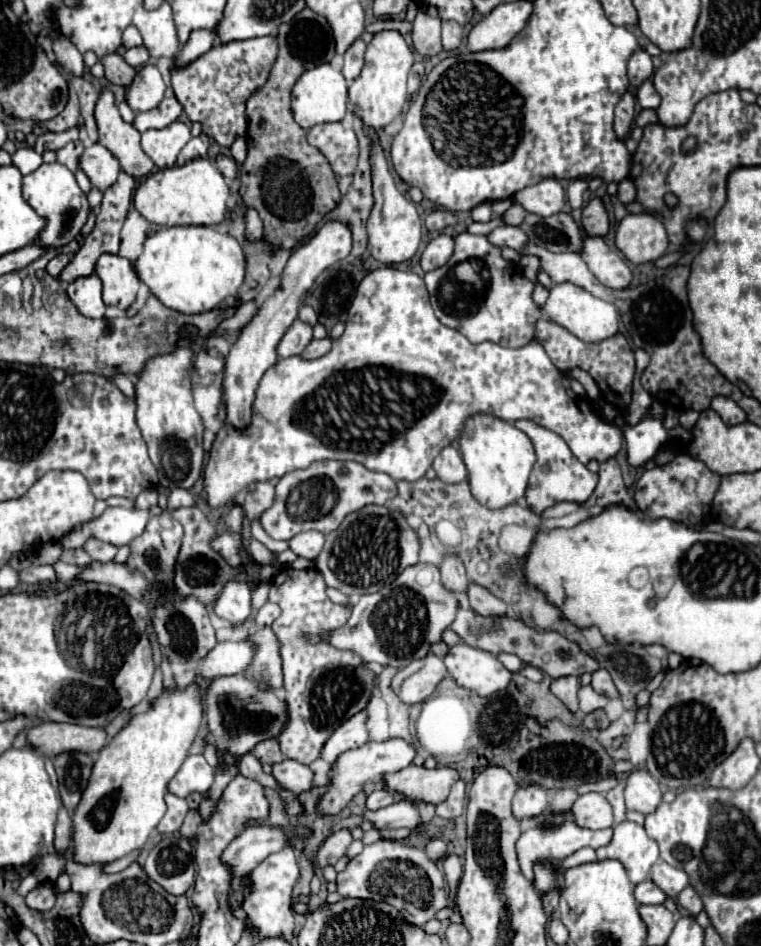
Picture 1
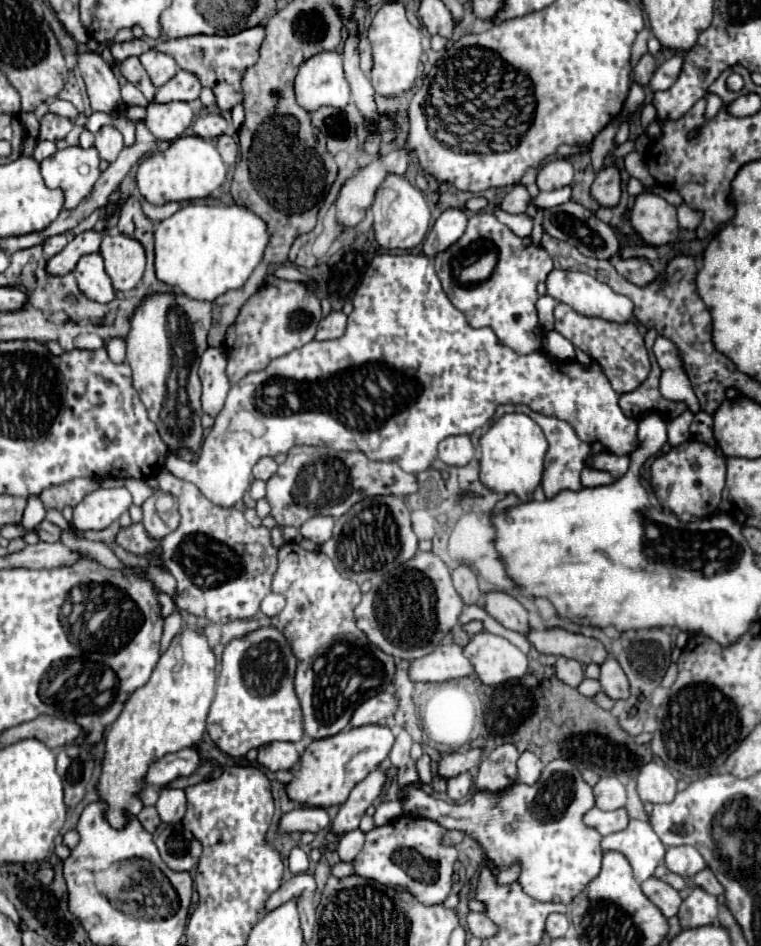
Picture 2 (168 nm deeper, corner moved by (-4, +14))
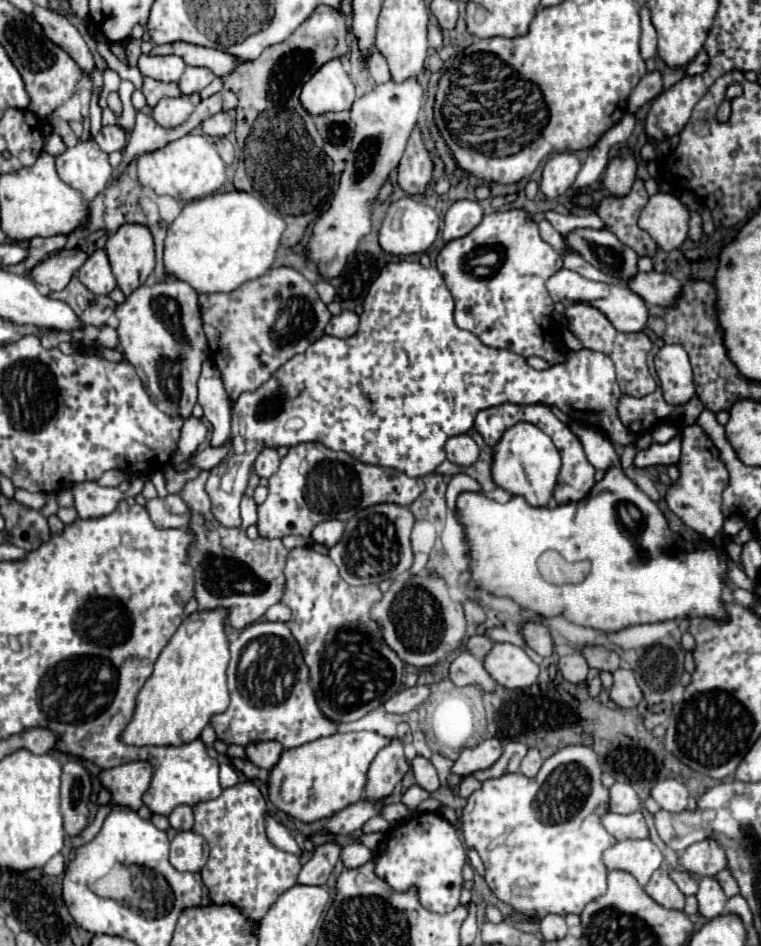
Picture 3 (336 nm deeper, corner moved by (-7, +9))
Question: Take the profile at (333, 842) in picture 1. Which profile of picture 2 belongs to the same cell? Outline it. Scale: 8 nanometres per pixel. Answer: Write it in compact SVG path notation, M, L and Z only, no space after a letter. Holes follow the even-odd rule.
M377 767L359 785L355 785L349 799L341 805L339 813L335 815L331 831L333 833L347 833L347 831L357 829L367 807L381 795L385 781L387 781L387 773L381 767Z

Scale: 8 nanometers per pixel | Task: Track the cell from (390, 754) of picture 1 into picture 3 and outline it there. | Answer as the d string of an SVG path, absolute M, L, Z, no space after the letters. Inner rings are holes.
M336 732L306 746L286 750L268 778L272 804L302 822L334 816L338 810L362 798L368 766L388 742L390 738L376 732Z

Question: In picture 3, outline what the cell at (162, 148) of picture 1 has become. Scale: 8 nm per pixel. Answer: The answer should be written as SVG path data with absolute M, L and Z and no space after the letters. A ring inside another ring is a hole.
M162 98L154 112L152 112L152 118L156 120L158 126L162 128L172 128L172 126L178 126L182 122L188 120L188 116L194 112L194 104L190 102L190 98Z

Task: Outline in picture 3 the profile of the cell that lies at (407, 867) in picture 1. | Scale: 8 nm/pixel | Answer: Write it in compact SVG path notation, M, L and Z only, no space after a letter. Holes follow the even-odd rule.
M420 812L408 820L404 820L402 826L392 828L386 832L386 846L376 852L374 856L374 874L382 880L386 880L396 892L408 892L410 888L418 890L420 904L432 912L450 912L460 904L460 892L462 892L462 866L466 864L466 848L454 830L454 826L438 812Z

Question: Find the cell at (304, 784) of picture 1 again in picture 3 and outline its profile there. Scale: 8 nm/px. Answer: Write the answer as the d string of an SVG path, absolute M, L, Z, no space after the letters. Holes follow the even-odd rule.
M258 742L254 746L246 746L248 760L262 770L272 770L278 764L282 752L284 746L280 742Z

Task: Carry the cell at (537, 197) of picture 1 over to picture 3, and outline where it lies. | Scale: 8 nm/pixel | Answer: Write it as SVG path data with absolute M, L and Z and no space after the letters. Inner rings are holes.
M570 152L556 154L544 166L540 190L544 192L546 198L554 200L554 198L566 194L566 190L576 180L578 172L580 172L580 162L574 154L570 154Z

